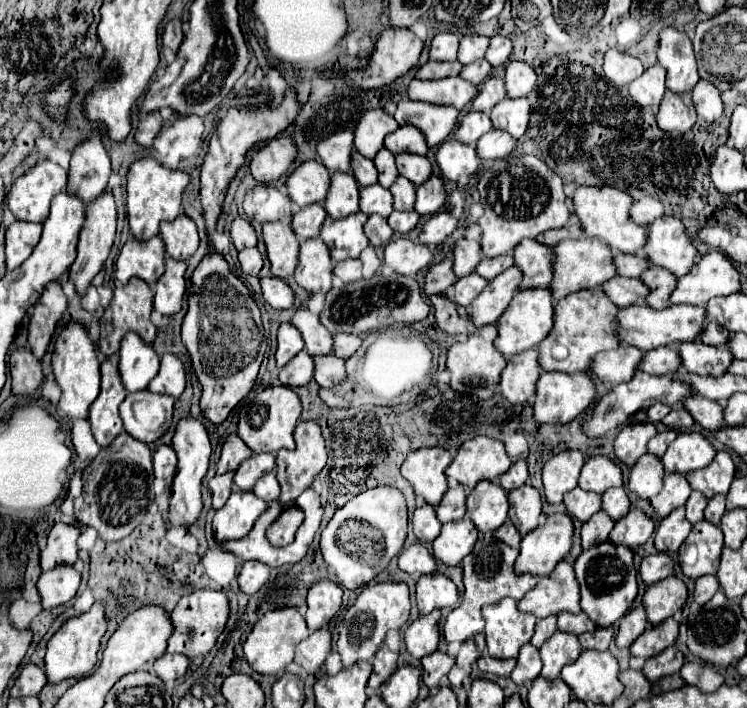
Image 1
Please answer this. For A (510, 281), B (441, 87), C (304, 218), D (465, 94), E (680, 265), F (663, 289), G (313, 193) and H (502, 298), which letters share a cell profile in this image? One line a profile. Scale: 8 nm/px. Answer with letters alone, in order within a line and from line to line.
A H
B D
C
E
F
G

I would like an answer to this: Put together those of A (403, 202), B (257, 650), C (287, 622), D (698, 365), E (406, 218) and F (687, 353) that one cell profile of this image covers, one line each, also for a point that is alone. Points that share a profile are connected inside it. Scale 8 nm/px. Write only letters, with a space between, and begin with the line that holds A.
A
B C
D F
E

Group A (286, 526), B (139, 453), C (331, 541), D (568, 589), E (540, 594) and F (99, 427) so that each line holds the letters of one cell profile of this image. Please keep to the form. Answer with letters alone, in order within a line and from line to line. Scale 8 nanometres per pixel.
A
B
C
D E
F

